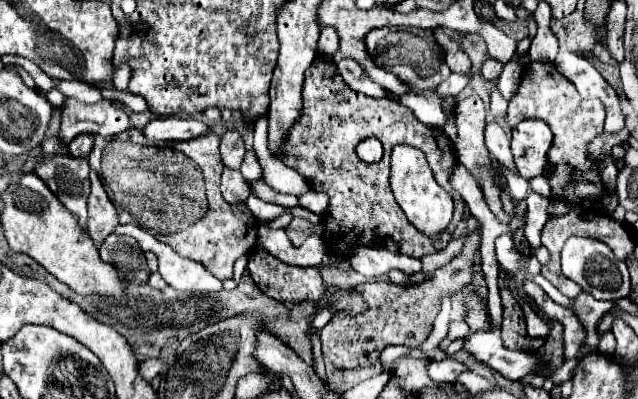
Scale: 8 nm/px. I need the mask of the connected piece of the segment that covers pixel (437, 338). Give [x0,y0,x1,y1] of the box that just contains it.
[431,296,451,348]

